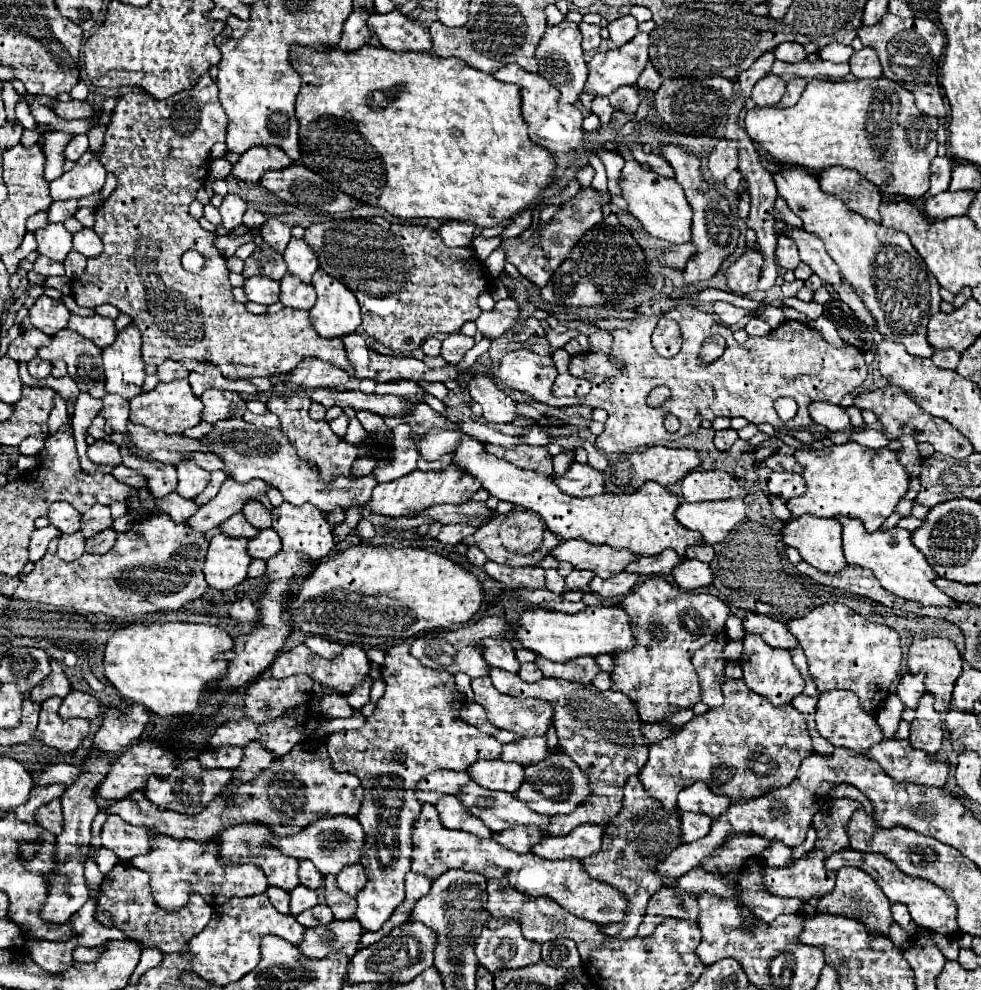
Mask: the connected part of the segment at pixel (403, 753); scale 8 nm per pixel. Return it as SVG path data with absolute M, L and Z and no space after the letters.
M396 644L386 650L386 658L382 668L382 680L386 684L386 692L376 704L376 710L370 718L366 718L364 726L358 730L340 730L328 736L326 748L332 762L332 768L336 772L348 772L360 778L362 788L366 790L366 798L362 802L358 822L364 828L364 850L366 858L374 864L362 864L368 876L368 884L364 890L356 896L358 908L356 908L356 920L362 924L362 930L376 932L382 928L386 920L390 920L392 912L402 904L404 900L404 876L410 872L410 830L414 824L414 818L418 818L418 806L414 798L414 786L424 778L426 774L434 770L454 770L462 772L470 762L476 760L500 760L502 744L488 734L478 732L474 726L466 724L460 718L460 708L464 706L466 698L458 692L454 676L442 674L438 670L424 668L418 664L418 660L410 654L408 644Z

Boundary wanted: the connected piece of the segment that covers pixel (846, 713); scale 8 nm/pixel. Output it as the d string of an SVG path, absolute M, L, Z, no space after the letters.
M844 690L824 692L820 696L816 710L816 728L820 736L826 738L832 746L848 748L854 752L866 752L868 748L884 740L882 728L876 722L876 714L862 710L862 706L858 704L858 696L854 692L844 692Z

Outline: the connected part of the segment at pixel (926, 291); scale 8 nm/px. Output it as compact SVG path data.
M784 166L784 168L776 170L774 182L778 188L778 196L782 200L786 200L788 208L804 220L804 230L816 234L824 242L826 252L838 264L846 282L850 282L850 286L854 286L854 290L858 290L858 294L862 294L866 308L874 314L874 318L878 322L876 330L886 338L898 338L898 342L902 342L912 356L922 356L922 358L928 356L930 358L934 354L934 348L930 348L926 342L926 326L928 326L930 316L940 312L940 302L942 302L942 298L938 294L940 286L938 286L938 280L926 268L922 256L910 244L910 238L904 232L876 224L874 220L864 218L862 214L850 210L838 196L824 194L818 186L816 174L810 170Z

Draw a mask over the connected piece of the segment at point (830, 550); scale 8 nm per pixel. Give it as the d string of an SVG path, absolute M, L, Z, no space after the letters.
M798 516L782 528L786 546L800 552L802 560L822 572L838 572L846 566L842 554L842 526L836 518Z

